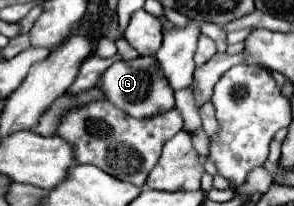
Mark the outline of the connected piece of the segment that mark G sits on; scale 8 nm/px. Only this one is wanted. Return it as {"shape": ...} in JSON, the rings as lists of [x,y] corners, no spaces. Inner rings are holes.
{"shape":[[[140,56],[134,60],[118,60],[104,74],[98,84],[104,96],[114,102],[114,106],[122,108],[126,114],[134,118],[150,118],[160,112],[168,112],[174,108],[174,90],[168,80],[162,76],[158,62],[152,56]]]}

